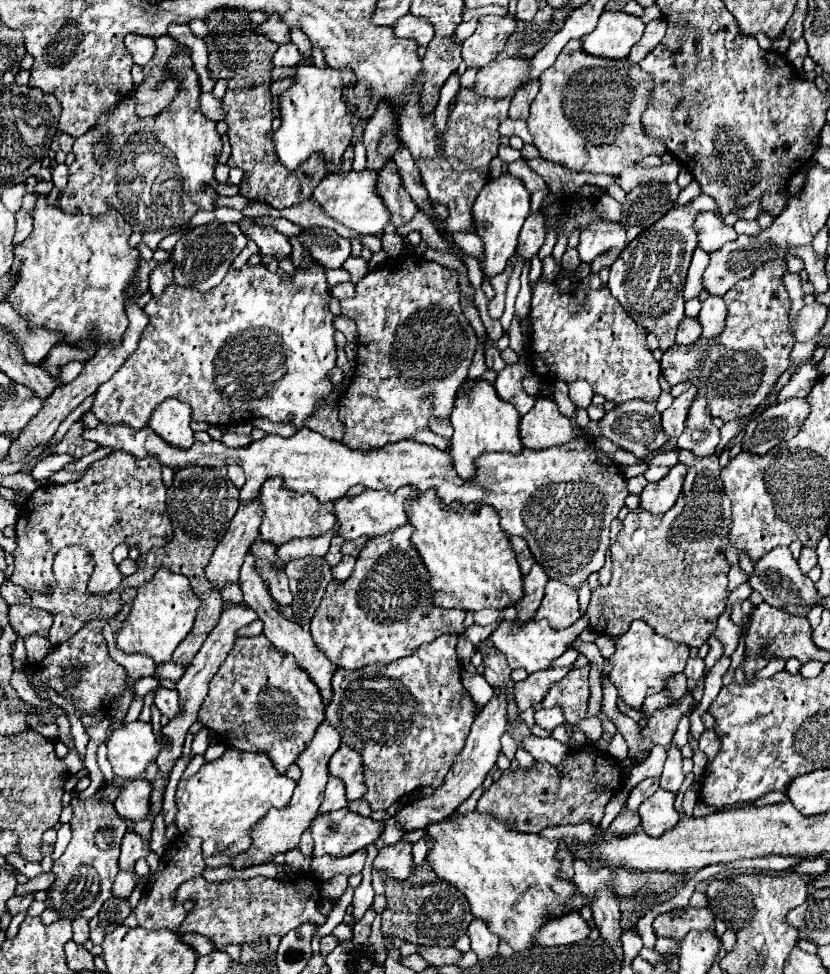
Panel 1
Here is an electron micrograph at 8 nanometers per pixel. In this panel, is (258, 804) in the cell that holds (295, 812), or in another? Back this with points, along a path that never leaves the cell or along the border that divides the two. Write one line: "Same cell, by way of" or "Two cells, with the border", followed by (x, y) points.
Two cells, with the border (233, 859), (249, 852), (253, 847), (251, 830), (254, 825), (263, 821), (264, 817), (271, 810), (282, 810), (288, 807), (297, 782)

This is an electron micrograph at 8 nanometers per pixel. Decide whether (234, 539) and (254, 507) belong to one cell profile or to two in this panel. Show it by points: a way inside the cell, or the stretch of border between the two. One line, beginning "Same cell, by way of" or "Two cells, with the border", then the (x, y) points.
Same cell, by way of (237, 523)

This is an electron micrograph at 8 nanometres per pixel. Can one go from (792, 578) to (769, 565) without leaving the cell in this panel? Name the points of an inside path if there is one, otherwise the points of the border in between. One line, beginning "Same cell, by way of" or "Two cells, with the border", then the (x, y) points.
Same cell, by way of (782, 566)

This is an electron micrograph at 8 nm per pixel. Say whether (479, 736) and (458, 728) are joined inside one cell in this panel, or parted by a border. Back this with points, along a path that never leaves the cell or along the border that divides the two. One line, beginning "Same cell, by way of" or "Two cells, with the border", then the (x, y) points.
Two cells, with the border (444, 781), (450, 769), (452, 769), (456, 757), (459, 757), (462, 749), (464, 749), (472, 723), (474, 723), (476, 717), (479, 717), (481, 706)

